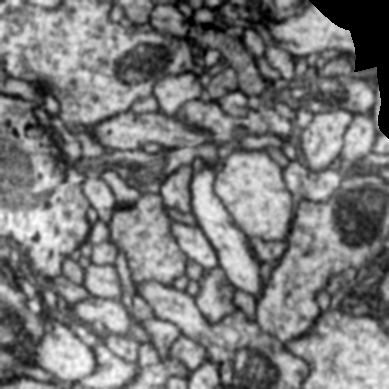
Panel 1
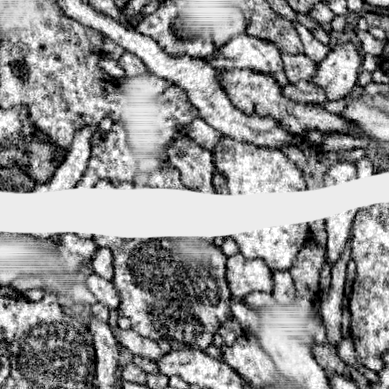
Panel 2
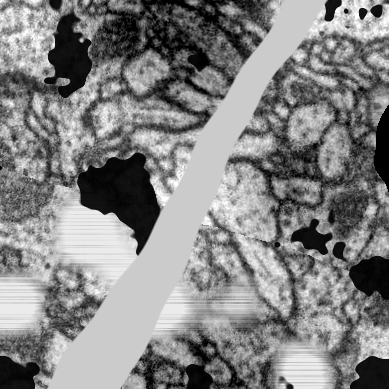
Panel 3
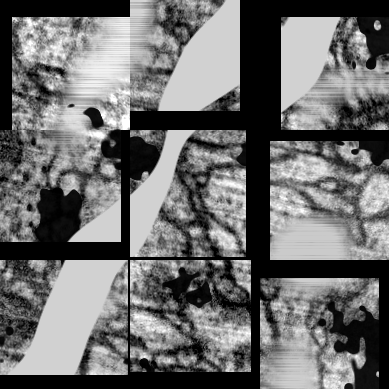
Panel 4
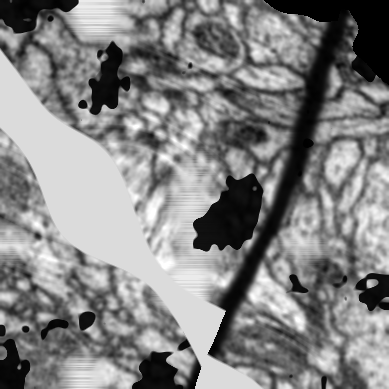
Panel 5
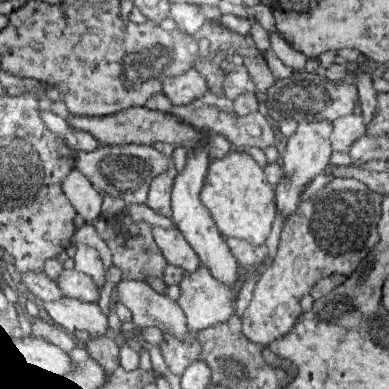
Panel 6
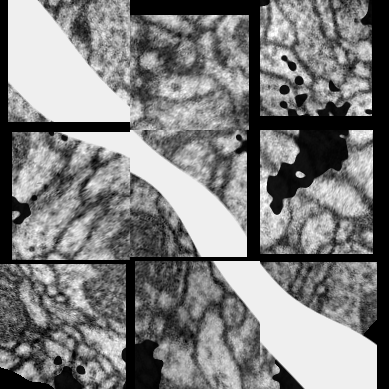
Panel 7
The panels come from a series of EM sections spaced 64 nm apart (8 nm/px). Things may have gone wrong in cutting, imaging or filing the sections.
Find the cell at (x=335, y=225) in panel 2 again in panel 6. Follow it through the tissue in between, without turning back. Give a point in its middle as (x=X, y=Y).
(x=346, y=130)

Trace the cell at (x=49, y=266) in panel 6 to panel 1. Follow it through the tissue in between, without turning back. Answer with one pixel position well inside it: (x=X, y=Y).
(x=74, y=271)

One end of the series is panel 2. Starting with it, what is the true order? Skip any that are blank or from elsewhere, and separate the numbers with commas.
2, 7, 5, 4, 3, 1, 6

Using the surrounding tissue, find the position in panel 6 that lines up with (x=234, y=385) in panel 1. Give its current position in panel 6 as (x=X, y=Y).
(x=220, y=388)

